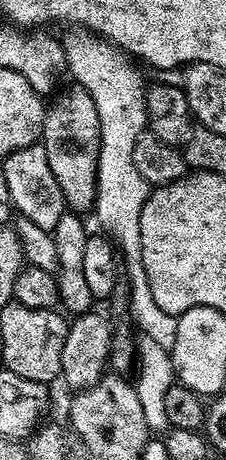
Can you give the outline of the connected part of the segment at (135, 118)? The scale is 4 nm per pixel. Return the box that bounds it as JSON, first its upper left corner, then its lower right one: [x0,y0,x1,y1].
[63,27,177,350]

